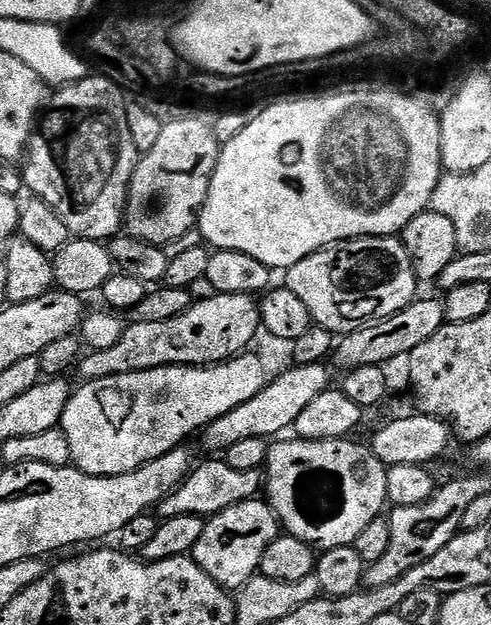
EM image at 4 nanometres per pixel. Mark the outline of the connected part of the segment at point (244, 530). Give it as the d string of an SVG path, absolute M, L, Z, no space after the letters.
M261 497L249 498L232 508L224 508L224 512L207 521L200 540L196 540L192 557L204 572L208 572L208 576L212 576L212 580L216 580L216 584L237 592L259 573L258 565L264 560L264 551L278 537L280 523L269 502Z

